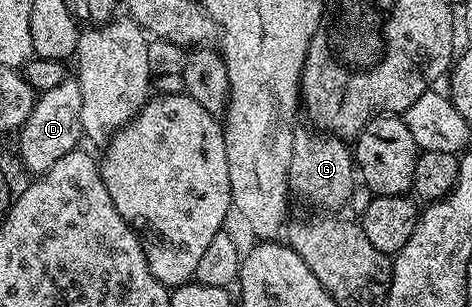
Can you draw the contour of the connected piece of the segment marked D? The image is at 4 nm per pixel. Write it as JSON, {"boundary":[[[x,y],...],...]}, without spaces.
{"boundary":[[[68,76],[56,88],[41,91],[34,101],[34,110],[28,120],[17,131],[18,154],[22,162],[31,170],[31,175],[47,174],[60,160],[60,156],[68,156],[68,152],[79,149],[83,141],[82,121],[80,120],[80,84],[77,77]]]}

